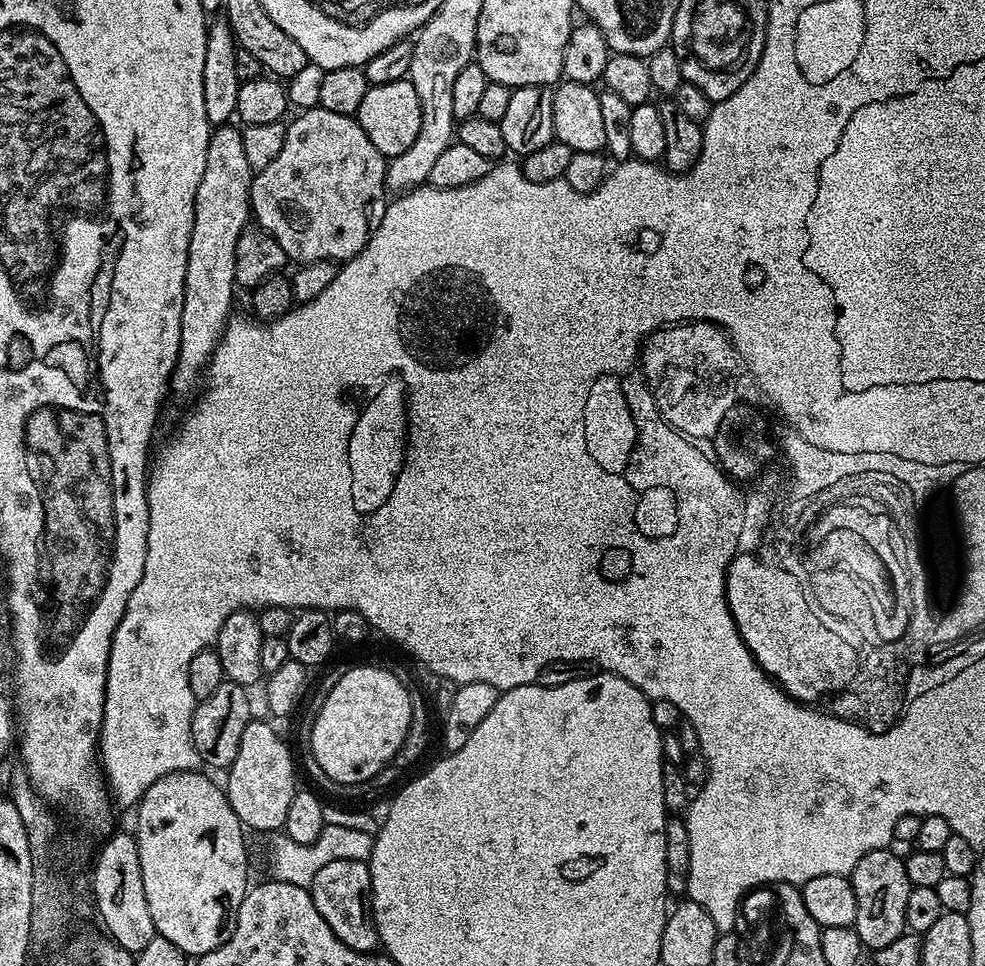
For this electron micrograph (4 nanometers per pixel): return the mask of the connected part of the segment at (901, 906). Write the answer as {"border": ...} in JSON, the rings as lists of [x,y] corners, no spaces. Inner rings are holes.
{"border":[[[887,847],[882,850],[871,849],[854,866],[851,877],[854,898],[858,898],[858,914],[854,925],[858,938],[862,938],[865,949],[875,950],[890,946],[894,938],[903,936],[906,931],[906,898],[910,898],[912,883],[906,878],[903,859],[895,856]]]}

